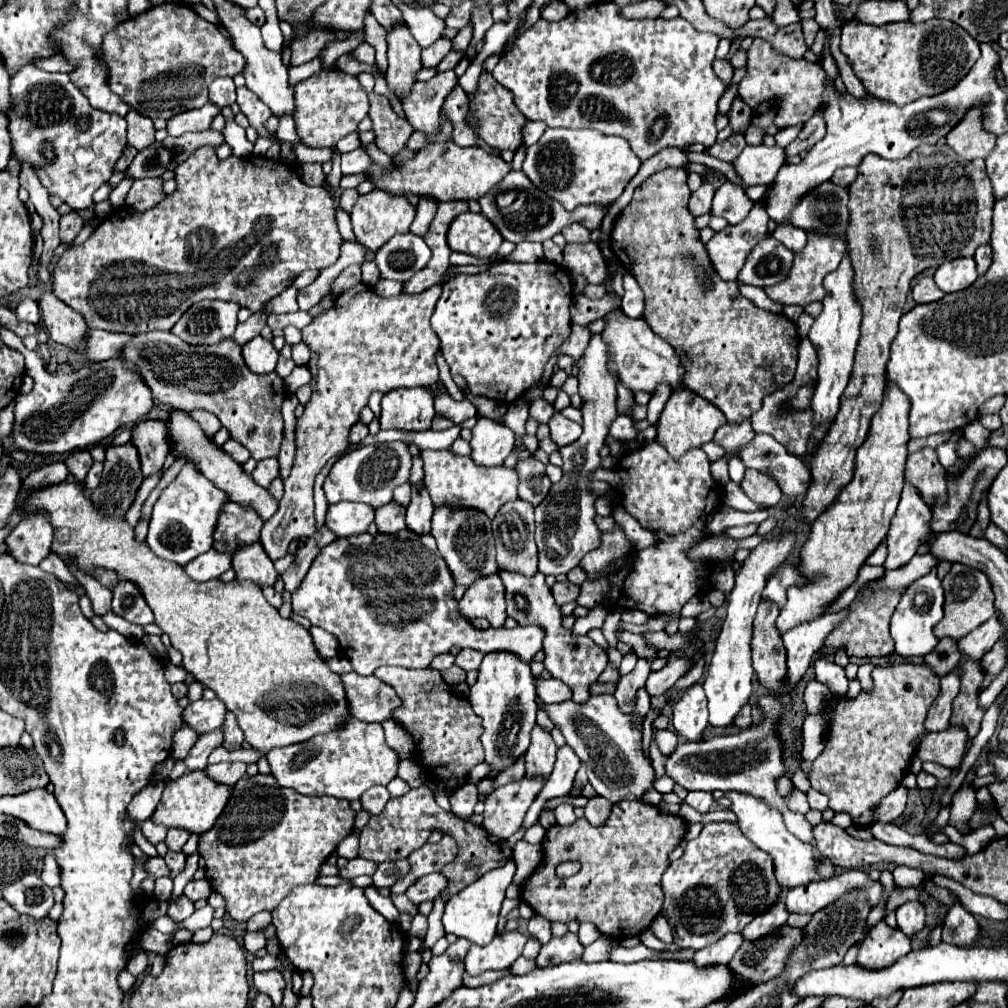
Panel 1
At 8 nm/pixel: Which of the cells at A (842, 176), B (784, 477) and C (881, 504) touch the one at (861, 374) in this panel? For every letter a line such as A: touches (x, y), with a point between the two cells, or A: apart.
A: touches (854, 178)
B: touches (810, 478)
C: touches (855, 455)

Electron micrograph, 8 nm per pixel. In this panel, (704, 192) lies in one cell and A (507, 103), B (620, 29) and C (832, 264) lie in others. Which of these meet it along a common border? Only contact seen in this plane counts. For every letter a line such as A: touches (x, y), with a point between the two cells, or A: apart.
A: apart
B: apart
C: apart

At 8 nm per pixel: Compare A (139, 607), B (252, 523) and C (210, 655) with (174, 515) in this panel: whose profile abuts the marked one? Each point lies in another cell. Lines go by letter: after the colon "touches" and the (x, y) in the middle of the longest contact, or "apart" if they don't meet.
A: apart
B: touches (215, 524)
C: touches (160, 556)

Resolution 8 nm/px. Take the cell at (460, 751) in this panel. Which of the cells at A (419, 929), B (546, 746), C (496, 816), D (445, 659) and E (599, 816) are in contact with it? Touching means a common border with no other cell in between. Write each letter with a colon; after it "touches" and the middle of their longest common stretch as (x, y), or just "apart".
A: apart
B: apart
C: apart
D: touches (434, 668)
E: apart

